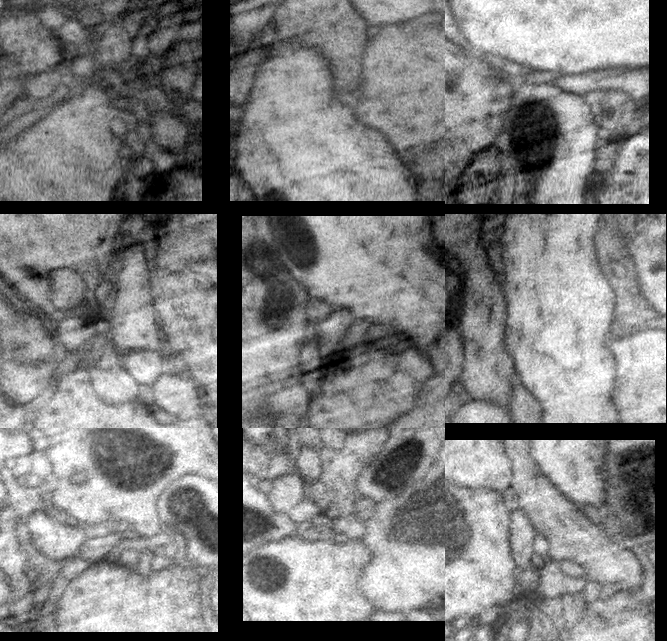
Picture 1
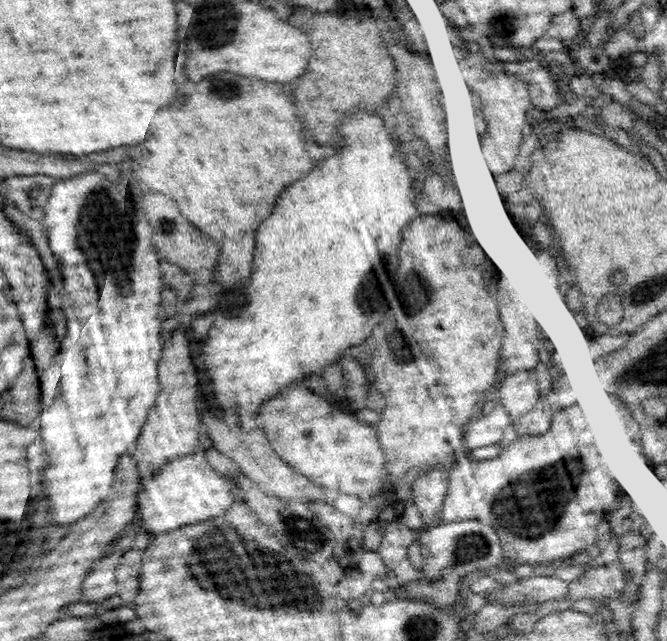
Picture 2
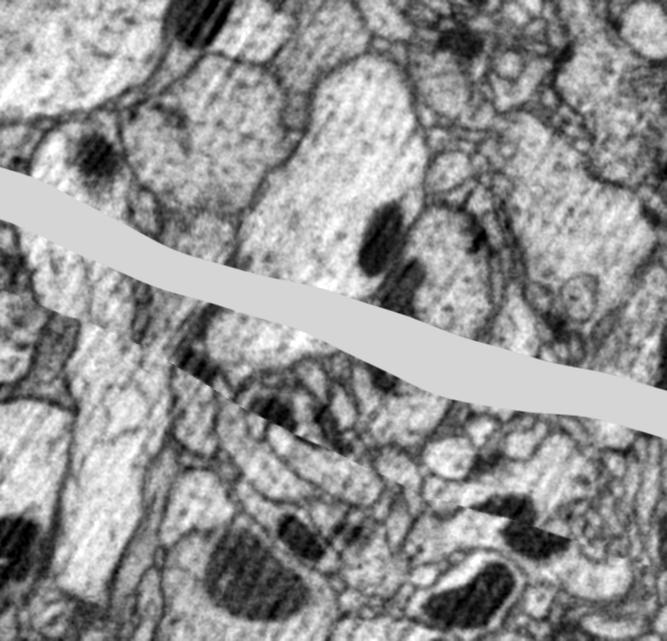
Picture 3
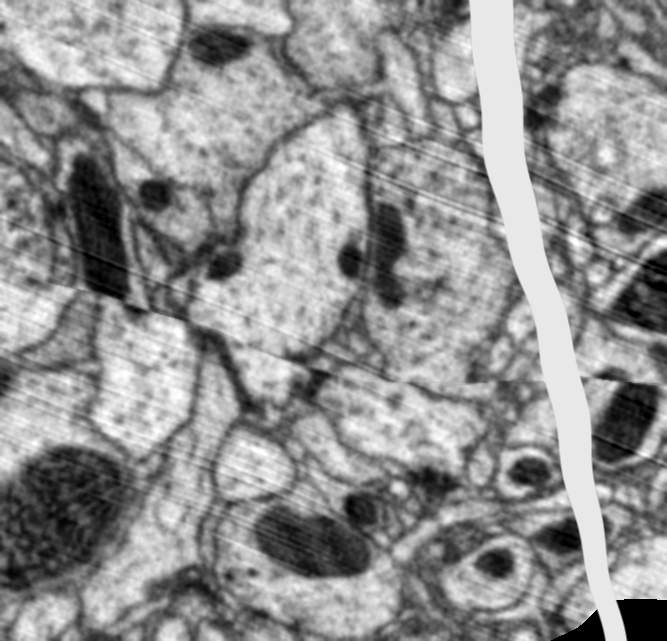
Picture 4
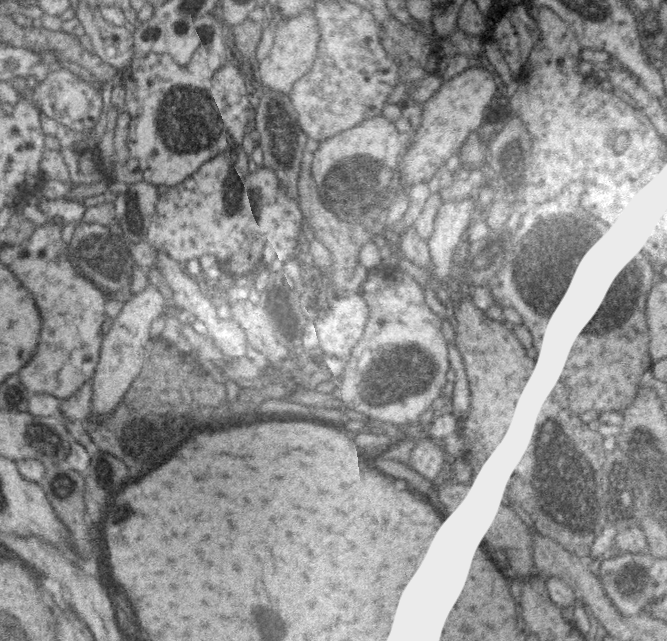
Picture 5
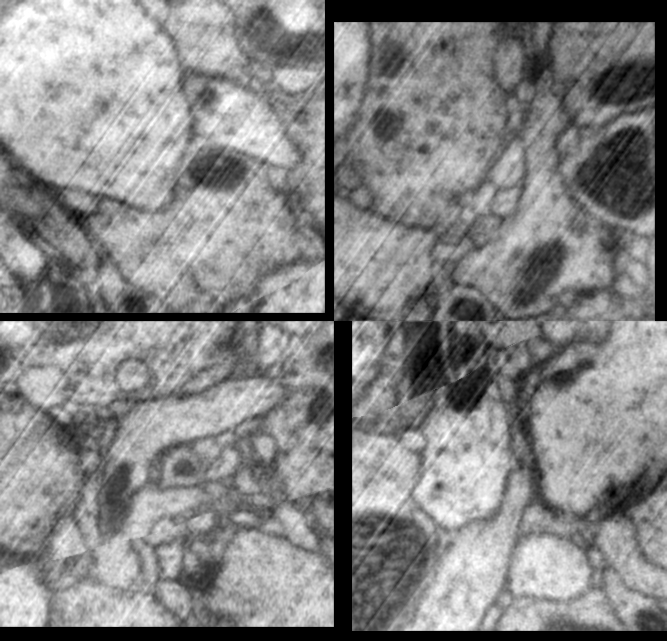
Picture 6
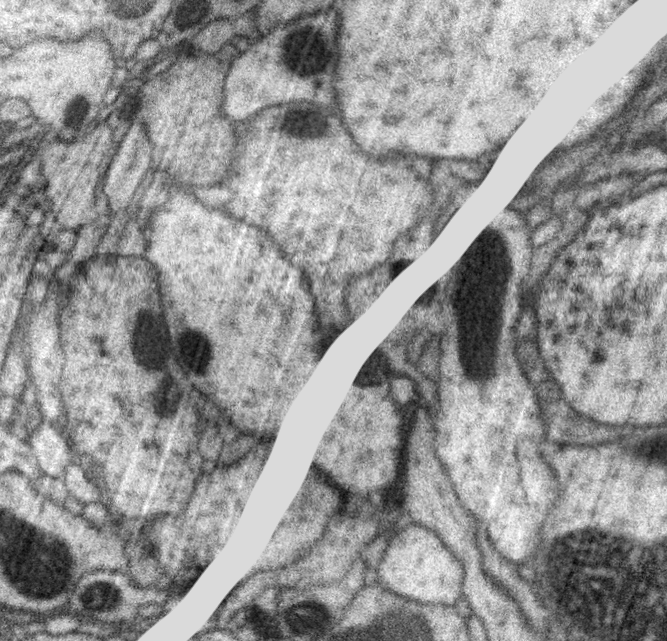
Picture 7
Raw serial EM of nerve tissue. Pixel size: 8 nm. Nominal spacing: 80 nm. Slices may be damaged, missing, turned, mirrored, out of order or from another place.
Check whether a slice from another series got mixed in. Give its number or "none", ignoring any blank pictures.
5

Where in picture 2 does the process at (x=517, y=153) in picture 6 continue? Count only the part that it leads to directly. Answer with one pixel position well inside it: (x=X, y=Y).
(x=519, y=393)

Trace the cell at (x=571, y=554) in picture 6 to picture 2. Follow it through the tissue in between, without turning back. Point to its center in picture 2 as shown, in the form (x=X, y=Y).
(x=188, y=492)

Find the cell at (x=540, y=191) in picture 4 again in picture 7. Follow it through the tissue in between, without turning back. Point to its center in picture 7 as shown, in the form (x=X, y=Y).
(x=45, y=368)

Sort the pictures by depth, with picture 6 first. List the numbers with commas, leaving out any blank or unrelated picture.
6, 4, 7, 2, 1, 3

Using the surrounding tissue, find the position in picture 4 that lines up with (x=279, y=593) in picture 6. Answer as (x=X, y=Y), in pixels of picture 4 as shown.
(x=623, y=118)

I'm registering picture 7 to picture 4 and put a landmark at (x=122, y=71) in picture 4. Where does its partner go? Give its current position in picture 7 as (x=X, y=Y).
(x=407, y=148)

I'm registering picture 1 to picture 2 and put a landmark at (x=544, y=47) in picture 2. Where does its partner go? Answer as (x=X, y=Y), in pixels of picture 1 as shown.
(x=107, y=13)

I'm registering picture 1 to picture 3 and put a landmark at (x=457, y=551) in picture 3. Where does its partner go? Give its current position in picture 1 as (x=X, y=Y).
(x=249, y=464)

